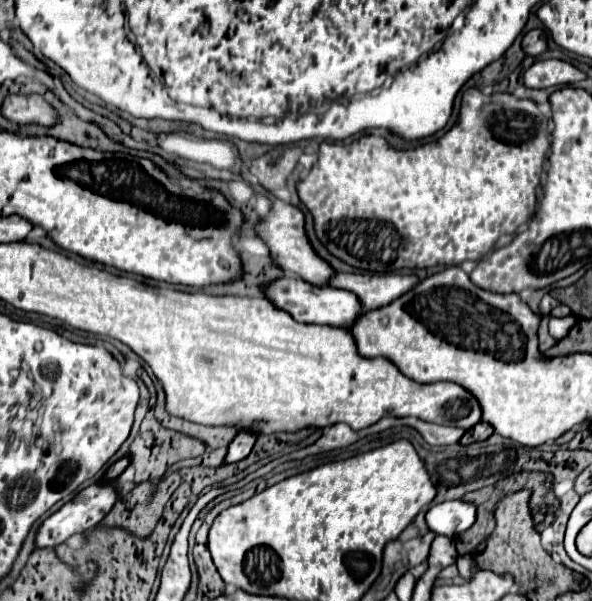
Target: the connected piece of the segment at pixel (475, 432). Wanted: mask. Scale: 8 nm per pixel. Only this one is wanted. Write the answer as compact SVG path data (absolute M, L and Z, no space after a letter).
M477 423L475 427L471 427L469 431L465 431L465 435L459 439L461 445L469 445L469 443L477 443L477 441L485 441L487 437L491 437L493 427L489 423Z

